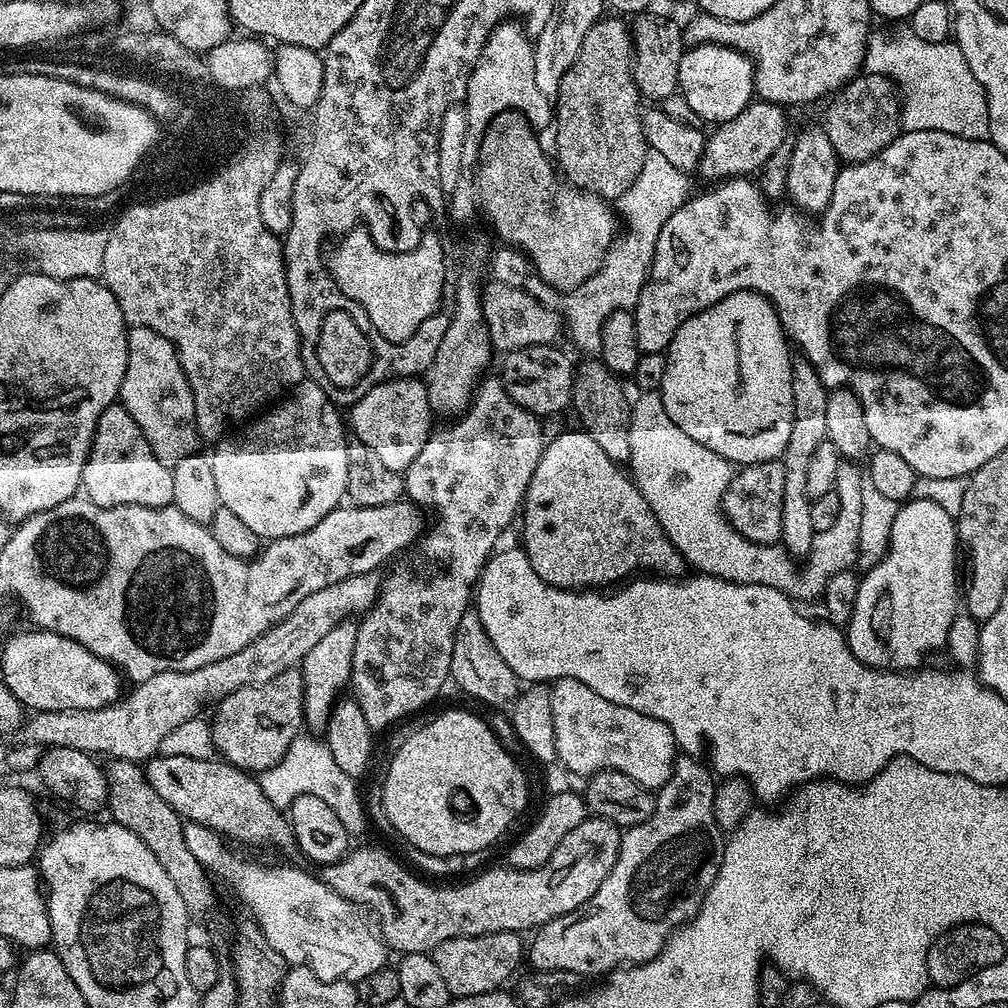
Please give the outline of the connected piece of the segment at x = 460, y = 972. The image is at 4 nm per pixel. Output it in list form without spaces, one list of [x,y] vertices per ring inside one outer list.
[[[495,932],[485,936],[459,936],[450,938],[432,949],[434,966],[442,973],[446,986],[453,997],[469,996],[470,994],[486,994],[503,989],[504,984],[512,976],[512,971],[525,959],[526,944],[521,933]]]

